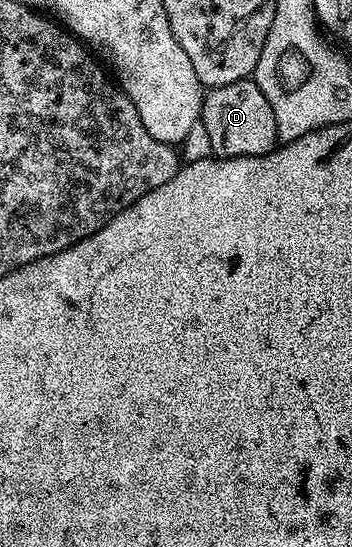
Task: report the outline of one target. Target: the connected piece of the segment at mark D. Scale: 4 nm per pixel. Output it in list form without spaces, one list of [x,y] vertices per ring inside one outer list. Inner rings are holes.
[[[251,78],[239,79],[228,85],[211,88],[205,94],[204,108],[200,110],[202,131],[208,138],[208,147],[213,156],[250,157],[265,155],[278,146],[276,122],[272,103],[266,101],[266,93]]]

